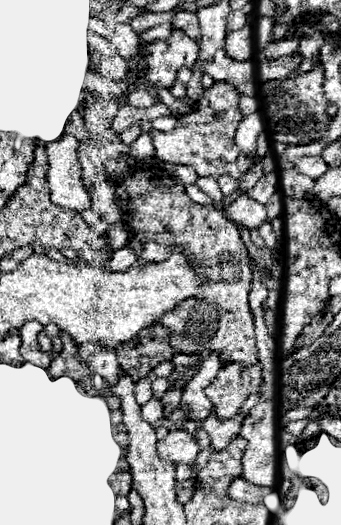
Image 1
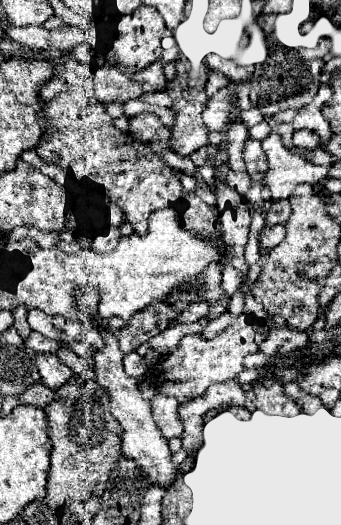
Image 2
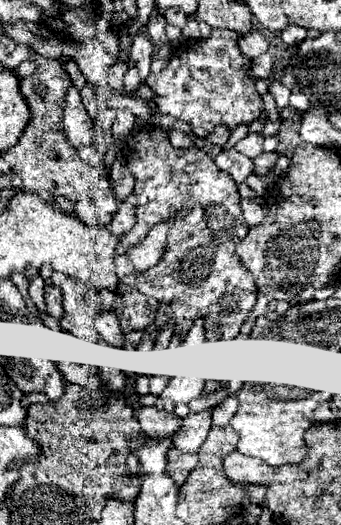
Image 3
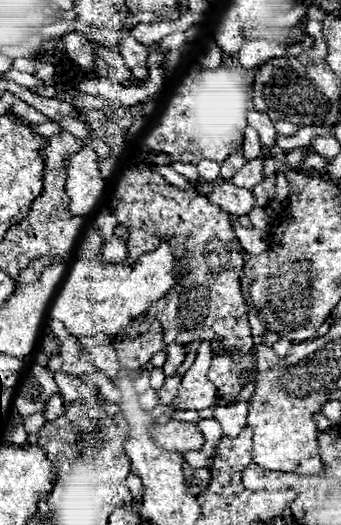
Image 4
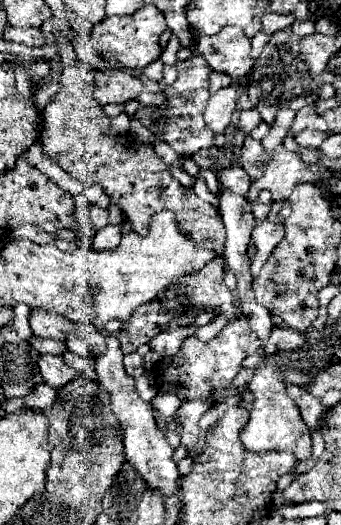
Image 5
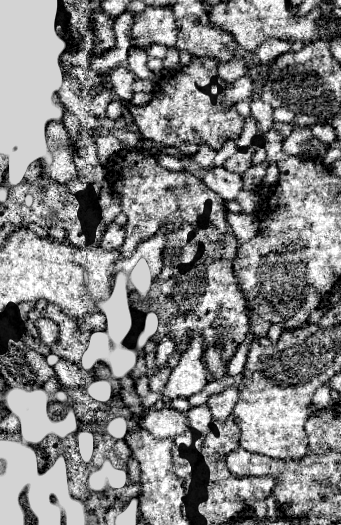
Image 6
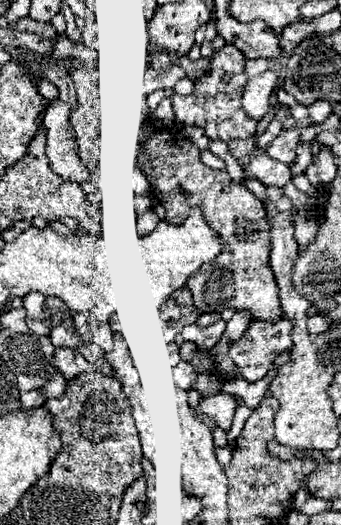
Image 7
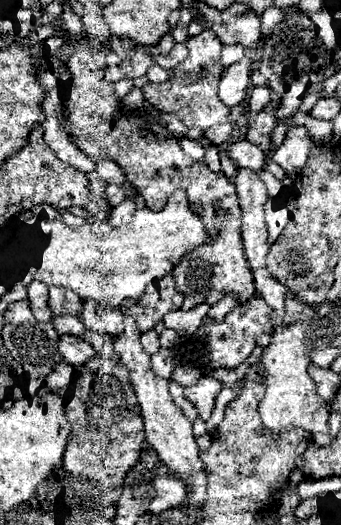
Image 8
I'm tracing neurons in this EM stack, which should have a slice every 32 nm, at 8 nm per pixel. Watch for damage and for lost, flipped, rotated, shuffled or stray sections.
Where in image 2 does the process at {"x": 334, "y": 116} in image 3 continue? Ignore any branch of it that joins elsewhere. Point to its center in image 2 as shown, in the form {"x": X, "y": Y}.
{"x": 301, "y": 138}

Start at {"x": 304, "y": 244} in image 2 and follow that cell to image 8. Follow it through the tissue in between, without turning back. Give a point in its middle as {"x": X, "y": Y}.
{"x": 304, "y": 259}

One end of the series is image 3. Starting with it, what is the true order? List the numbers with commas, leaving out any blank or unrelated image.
3, 6, 4, 1, 7, 8, 5, 2

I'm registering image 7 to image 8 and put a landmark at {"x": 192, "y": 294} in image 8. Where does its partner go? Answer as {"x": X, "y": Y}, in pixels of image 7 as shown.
{"x": 209, "y": 308}

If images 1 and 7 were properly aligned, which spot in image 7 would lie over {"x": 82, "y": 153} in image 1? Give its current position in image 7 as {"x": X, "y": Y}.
{"x": 77, "y": 122}

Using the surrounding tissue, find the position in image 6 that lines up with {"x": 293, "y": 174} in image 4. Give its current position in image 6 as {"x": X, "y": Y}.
{"x": 285, "y": 159}

